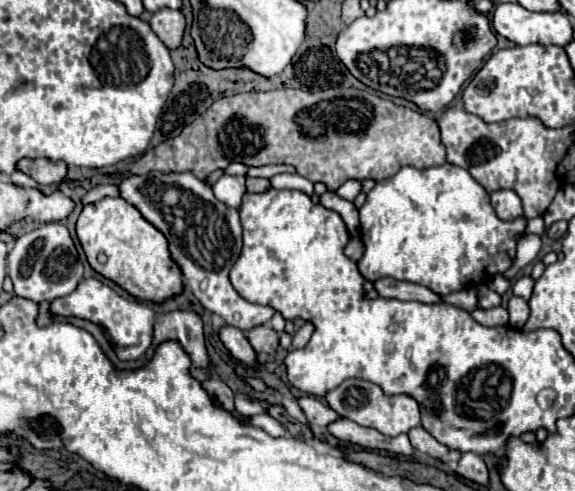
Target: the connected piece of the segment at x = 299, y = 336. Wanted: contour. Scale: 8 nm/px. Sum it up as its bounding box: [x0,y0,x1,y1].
[292,321,314,349]

